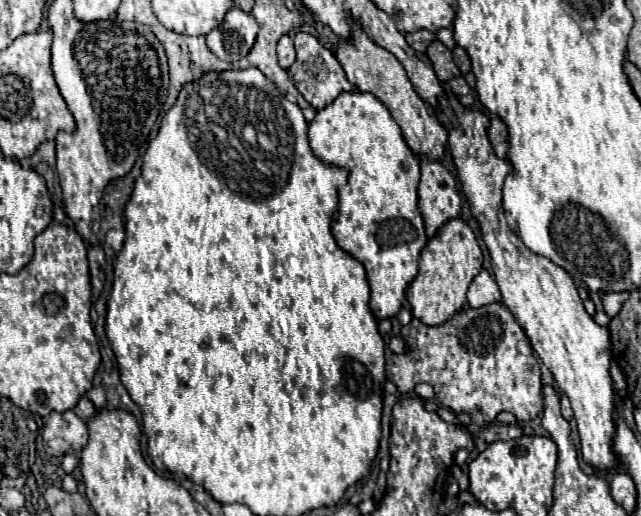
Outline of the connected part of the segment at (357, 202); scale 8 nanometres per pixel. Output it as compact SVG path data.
M362 91L340 93L330 105L318 111L308 127L308 141L312 153L322 163L348 171L347 183L338 191L338 217L332 225L332 235L342 251L364 265L370 283L370 309L374 317L390 319L400 311L406 297L406 287L418 275L420 251L424 249L424 243L428 243L416 193L420 181L418 157L414 157L412 149L406 145L402 131L386 105L380 103L380 99L376 99L372 93Z

